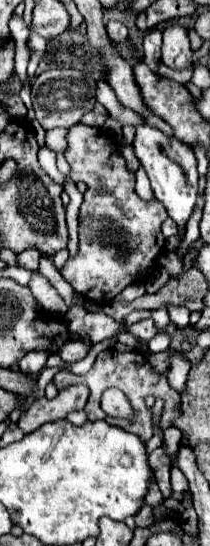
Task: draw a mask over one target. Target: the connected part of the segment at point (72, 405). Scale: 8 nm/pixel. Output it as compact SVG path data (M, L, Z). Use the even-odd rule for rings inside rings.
M73 385L73 387L61 389L59 395L51 401L45 397L33 401L31 407L21 415L17 425L23 429L23 433L33 433L45 423L67 419L69 413L83 409L87 403L87 397L89 393L85 385Z

